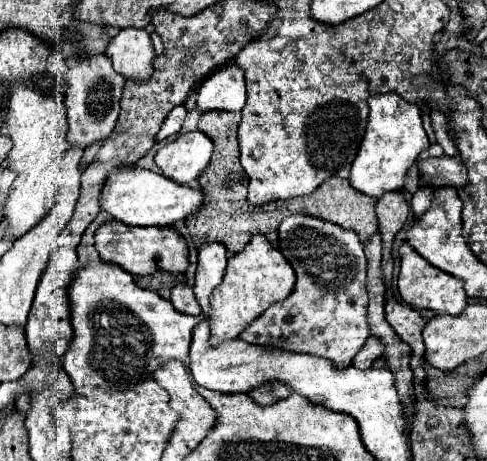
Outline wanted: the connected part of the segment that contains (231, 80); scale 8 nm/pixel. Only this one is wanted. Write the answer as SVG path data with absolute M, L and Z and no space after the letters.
M227 65L207 77L199 89L199 111L241 111L247 101L245 73L241 67Z

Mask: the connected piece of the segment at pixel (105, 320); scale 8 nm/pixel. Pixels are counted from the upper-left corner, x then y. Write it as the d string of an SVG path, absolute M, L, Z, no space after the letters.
M91 261L81 267L73 281L67 287L69 297L69 311L71 311L71 325L73 325L73 341L63 359L65 369L73 381L75 393L83 393L89 389L129 389L131 385L147 379L153 375L165 361L177 359L183 365L189 363L189 345L191 345L191 331L203 319L201 315L189 317L177 313L167 299L161 299L155 291L145 291L137 287L127 271L123 271L115 263L107 261Z

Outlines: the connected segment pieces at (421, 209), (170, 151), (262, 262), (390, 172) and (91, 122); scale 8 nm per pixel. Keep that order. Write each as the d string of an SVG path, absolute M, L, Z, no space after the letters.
M431 187L419 189L419 191L413 195L411 209L413 209L413 213L415 213L417 219L421 217L421 213L425 213L425 209L431 207L431 197L433 197L433 189L431 189Z
M181 133L175 141L157 151L155 165L163 171L165 177L177 183L189 183L199 177L201 169L205 169L211 153L213 145L205 133Z
M263 235L251 237L241 253L235 253L227 261L227 271L223 283L215 289L211 297L211 345L217 347L223 341L237 339L241 331L251 325L265 309L277 301L289 297L295 287L293 267L285 261L281 251L277 251Z
M395 93L373 95L369 99L369 123L359 147L359 153L351 165L349 181L361 193L371 197L383 197L389 191L401 191L409 167L415 163L421 151L429 147L427 133L421 123L421 111L417 105L403 101Z
M91 55L83 59L69 57L65 59L65 65L67 65L65 105L67 105L67 115L69 115L67 139L71 145L87 147L111 135L119 117L119 99L121 99L125 79L113 69L107 55Z

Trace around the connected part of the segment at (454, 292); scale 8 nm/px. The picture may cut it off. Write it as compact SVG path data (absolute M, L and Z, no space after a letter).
M409 243L401 245L399 255L401 255L401 271L397 279L397 289L399 289L401 299L407 305L417 307L417 309L431 309L435 313L447 313L447 315L459 315L467 307L467 295L465 295L461 279L433 267L417 251L413 251Z

